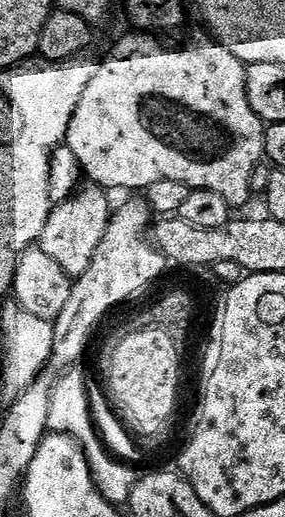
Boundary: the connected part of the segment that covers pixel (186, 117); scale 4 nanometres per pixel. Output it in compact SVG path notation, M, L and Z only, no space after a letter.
M133 35L125 37L117 45L117 50L97 65L91 83L87 83L87 91L83 91L83 99L79 99L79 107L75 107L75 115L71 115L71 127L65 136L65 144L71 147L75 159L79 159L79 167L86 178L89 177L94 186L106 191L113 189L140 189L146 191L153 184L170 180L174 183L185 184L189 189L206 189L215 191L227 199L231 207L245 205L251 200L249 188L257 165L262 164L265 157L266 124L251 111L251 103L247 101L247 67L236 57L230 49L223 47L216 40L197 41L186 49L164 49L158 38L153 35Z

